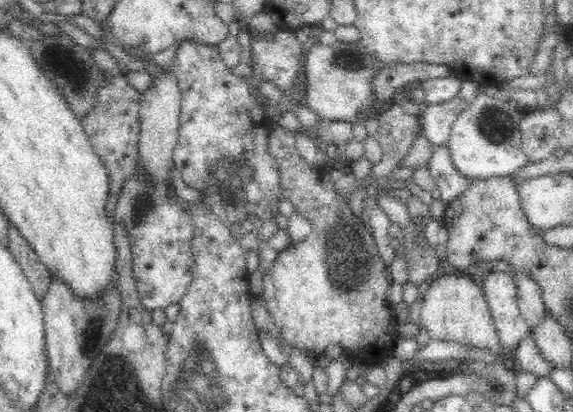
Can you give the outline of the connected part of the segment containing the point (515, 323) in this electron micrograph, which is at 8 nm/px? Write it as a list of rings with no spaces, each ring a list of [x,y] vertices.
[[[513,270],[491,271],[481,287],[488,304],[498,339],[506,353],[515,353],[520,342],[529,336],[529,327],[520,315],[517,283]]]

